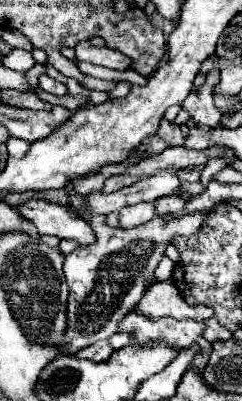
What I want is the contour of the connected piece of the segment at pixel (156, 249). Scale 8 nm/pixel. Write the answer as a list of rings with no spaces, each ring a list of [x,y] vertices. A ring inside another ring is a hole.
[[[199,211],[193,215],[185,215],[179,221],[165,223],[159,215],[133,229],[113,229],[105,223],[105,217],[85,217],[85,221],[93,227],[97,241],[93,245],[81,245],[73,253],[67,255],[65,273],[69,285],[69,301],[67,301],[67,329],[63,343],[57,345],[59,353],[75,355],[85,345],[91,345],[101,339],[109,339],[121,317],[129,313],[145,293],[153,271],[157,269],[165,247],[171,243],[175,235],[189,235],[197,231],[197,225],[205,219],[207,211]]]

